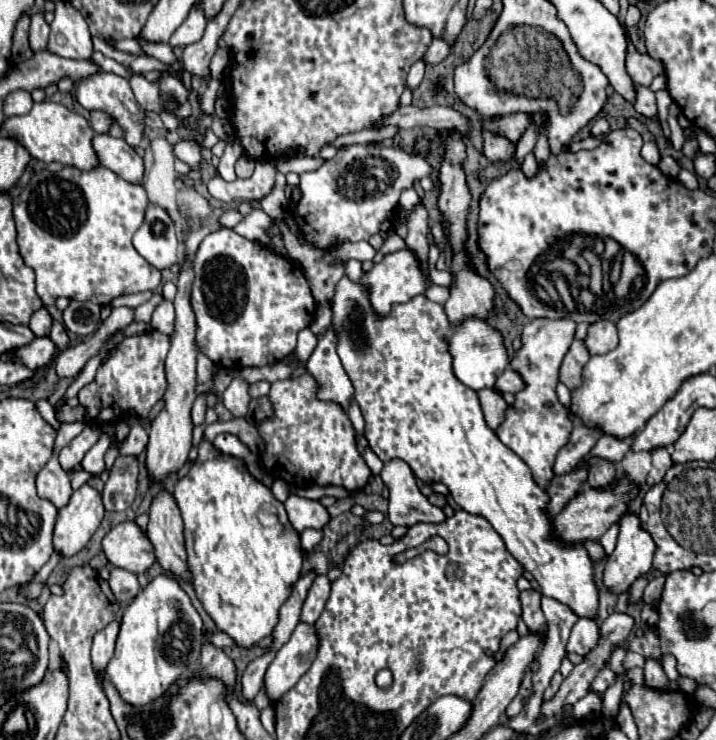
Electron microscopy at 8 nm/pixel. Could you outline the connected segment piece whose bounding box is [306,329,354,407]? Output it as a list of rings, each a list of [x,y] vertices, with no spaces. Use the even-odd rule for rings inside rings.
[[[332,329],[318,335],[318,347],[310,355],[306,369],[320,383],[320,399],[336,401],[342,407],[348,407],[348,403],[354,399],[352,381],[348,381],[348,375],[340,365],[340,357],[336,355],[336,335]]]

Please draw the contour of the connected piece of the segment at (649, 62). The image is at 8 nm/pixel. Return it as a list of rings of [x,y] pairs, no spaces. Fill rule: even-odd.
[[[626,35],[628,39],[628,49],[626,49],[626,73],[630,75],[632,83],[640,83],[640,85],[650,85],[652,79],[656,75],[662,75],[664,73],[664,67],[660,65],[660,61],[652,59],[650,55],[640,55],[636,51],[636,47],[632,45],[630,37]]]

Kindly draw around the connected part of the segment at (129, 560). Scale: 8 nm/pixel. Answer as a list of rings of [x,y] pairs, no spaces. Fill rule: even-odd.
[[[124,521],[116,525],[102,539],[102,551],[112,567],[132,573],[144,573],[156,561],[154,547],[136,521]]]

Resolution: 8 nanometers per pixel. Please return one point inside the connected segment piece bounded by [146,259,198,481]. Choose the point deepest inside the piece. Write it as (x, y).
(171, 433)

